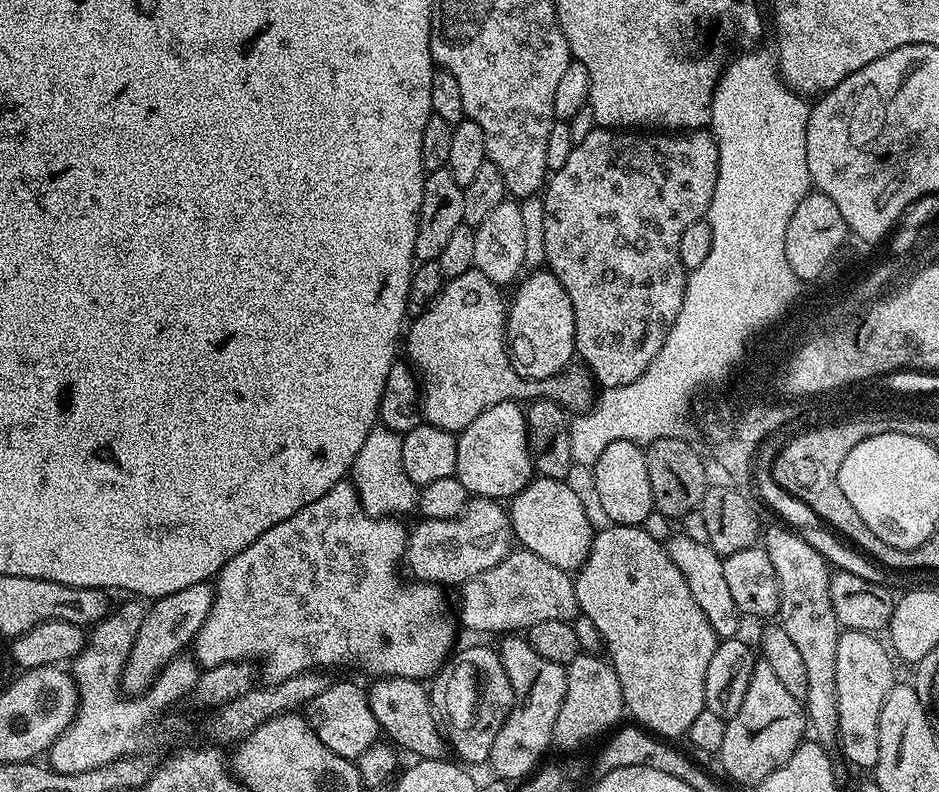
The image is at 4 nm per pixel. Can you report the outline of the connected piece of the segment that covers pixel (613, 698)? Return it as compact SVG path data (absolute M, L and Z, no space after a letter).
M582 654L574 658L574 662L566 665L564 673L566 698L562 698L562 710L558 710L558 722L554 722L552 742L557 749L580 748L621 723L620 715L623 717L626 712L622 682L618 682L618 674L611 663L600 654Z

